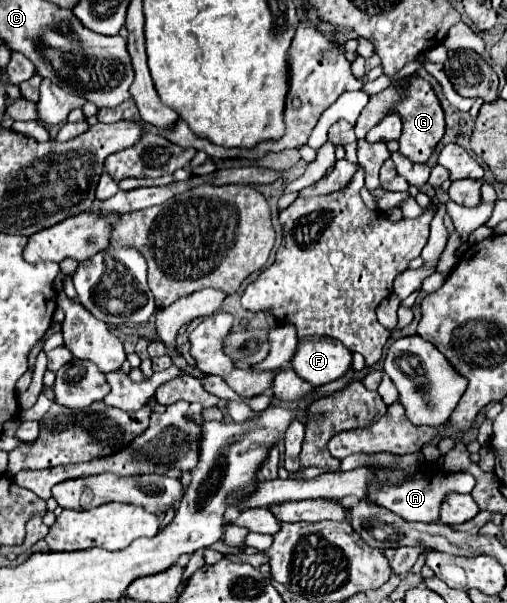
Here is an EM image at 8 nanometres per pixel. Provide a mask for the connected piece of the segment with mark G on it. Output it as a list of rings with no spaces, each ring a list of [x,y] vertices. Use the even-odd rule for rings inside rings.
[[[413,75],[408,77],[407,87],[401,87],[401,92],[399,93],[399,88],[396,86],[389,86],[372,95],[368,105],[362,109],[358,121],[356,121],[356,137],[358,139],[364,139],[366,133],[376,125],[380,123],[386,115],[398,113],[400,119],[402,119],[402,137],[400,137],[400,153],[404,157],[408,157],[410,161],[414,163],[426,163],[428,157],[434,153],[436,145],[440,143],[440,139],[444,137],[444,111],[440,107],[440,101],[432,89],[432,85],[418,77],[418,75]]]

